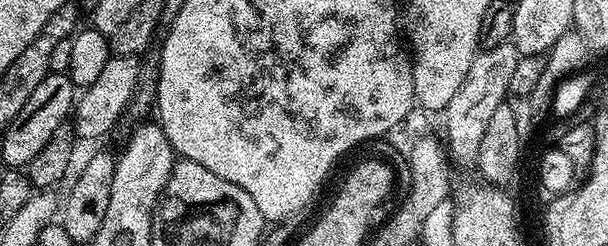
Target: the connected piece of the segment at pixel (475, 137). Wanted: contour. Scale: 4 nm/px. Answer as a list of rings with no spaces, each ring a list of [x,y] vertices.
[[[511,42],[477,51],[474,62],[470,66],[470,74],[466,74],[466,82],[462,82],[458,94],[450,98],[442,113],[444,132],[448,135],[446,148],[450,156],[452,151],[454,159],[469,165],[475,161],[478,146],[482,146],[482,134],[486,134],[490,117],[493,116],[494,110],[498,110],[500,104],[505,103],[509,95],[510,78],[513,77],[514,68],[520,58]]]

